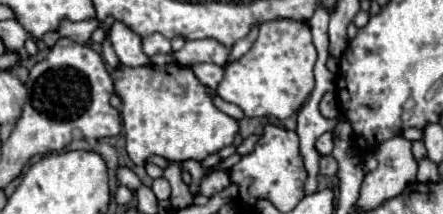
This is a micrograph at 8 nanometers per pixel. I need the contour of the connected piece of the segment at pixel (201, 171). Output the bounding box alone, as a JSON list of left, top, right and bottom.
[181,162,211,196]

